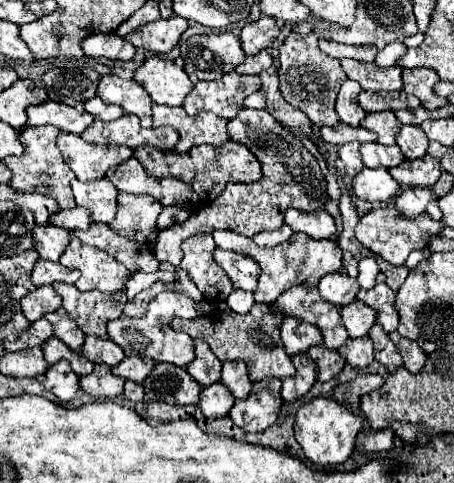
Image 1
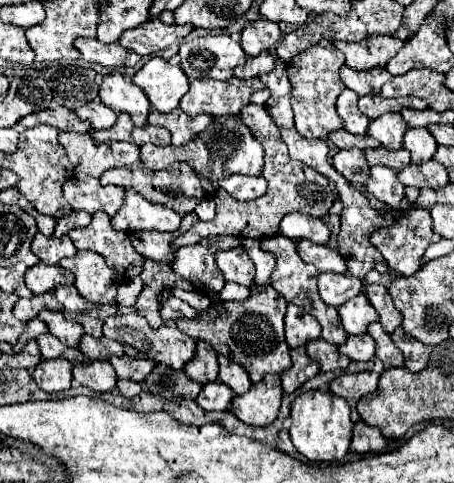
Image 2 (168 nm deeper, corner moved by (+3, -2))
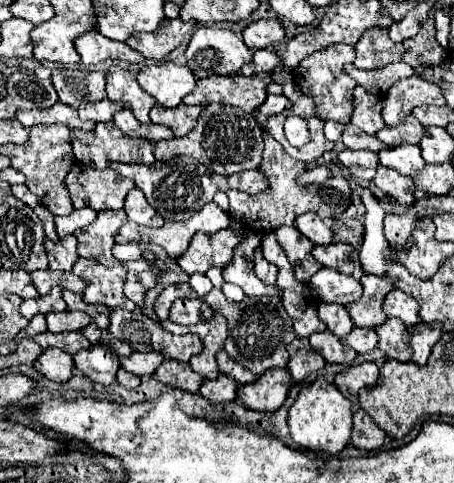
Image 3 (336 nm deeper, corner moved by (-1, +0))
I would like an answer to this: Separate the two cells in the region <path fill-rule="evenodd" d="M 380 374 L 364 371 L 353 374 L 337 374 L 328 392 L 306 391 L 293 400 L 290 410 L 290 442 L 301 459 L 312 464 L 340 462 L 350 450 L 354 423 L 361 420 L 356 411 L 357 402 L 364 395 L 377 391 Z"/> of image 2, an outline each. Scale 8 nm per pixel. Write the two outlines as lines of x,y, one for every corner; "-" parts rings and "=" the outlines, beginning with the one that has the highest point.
370,371
353,374
341,372
331,381
328,392
345,399
349,403
351,420
357,423
361,420
361,416
356,411
357,402
364,395
370,395
377,391
379,378
380,374
=
320,390
306,391
293,400
290,410
289,420
290,442
298,452
301,459
312,464
326,464
329,462
340,462
350,450
354,421
350,417
349,403
339,396
332,395
331,392
321,392

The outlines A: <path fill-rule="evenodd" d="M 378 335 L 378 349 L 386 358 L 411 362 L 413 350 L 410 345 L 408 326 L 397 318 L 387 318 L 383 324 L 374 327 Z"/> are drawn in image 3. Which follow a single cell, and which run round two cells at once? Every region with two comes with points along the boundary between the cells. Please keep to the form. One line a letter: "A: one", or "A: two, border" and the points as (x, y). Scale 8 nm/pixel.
A: one

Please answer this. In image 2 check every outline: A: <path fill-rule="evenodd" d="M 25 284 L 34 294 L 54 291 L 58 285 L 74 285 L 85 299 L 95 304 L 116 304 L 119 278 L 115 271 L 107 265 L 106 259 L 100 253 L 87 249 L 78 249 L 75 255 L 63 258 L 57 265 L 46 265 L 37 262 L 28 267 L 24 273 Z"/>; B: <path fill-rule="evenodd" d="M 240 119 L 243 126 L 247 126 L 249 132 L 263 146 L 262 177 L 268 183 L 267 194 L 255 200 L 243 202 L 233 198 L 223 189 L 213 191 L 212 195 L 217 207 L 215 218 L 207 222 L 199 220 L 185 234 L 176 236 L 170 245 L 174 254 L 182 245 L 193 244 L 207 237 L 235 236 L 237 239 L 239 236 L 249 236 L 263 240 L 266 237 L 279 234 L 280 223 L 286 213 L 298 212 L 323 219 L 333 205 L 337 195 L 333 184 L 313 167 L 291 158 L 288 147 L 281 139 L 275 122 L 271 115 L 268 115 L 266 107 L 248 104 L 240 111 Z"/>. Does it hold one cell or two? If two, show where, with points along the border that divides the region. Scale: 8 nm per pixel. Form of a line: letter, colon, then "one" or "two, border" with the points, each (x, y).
A: two, border (58, 264), (74, 277), (74, 284)
B: one

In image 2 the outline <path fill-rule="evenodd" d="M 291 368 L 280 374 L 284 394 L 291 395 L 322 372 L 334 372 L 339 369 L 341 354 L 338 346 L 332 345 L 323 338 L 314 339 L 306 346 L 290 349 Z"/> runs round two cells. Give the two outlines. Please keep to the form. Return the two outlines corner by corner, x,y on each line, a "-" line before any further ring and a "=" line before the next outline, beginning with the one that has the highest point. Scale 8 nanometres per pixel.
319,338
307,343
305,350
310,359
319,365
320,372
337,373
335,369
339,369
339,359
341,359
338,346
=
305,346
290,349
292,360
291,368
280,374
281,386
284,394
291,395
309,381
309,379
320,373
320,367
307,355

